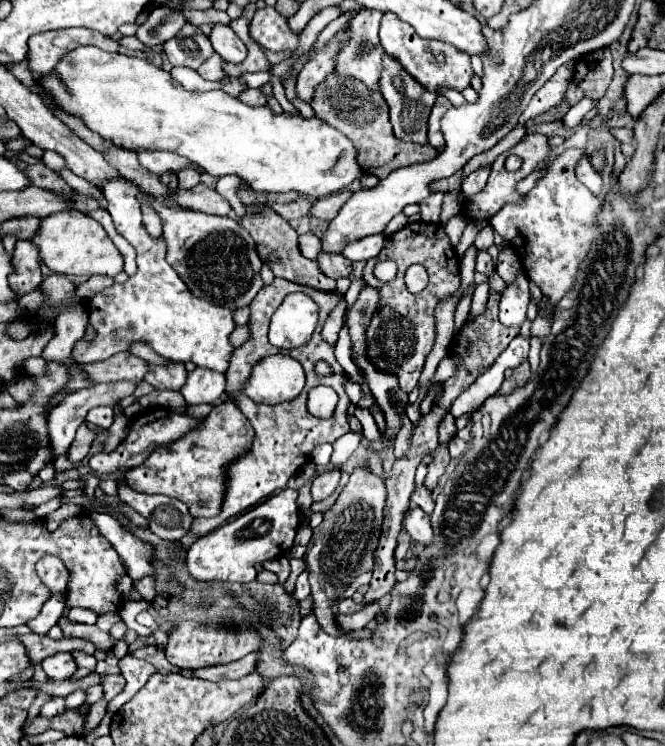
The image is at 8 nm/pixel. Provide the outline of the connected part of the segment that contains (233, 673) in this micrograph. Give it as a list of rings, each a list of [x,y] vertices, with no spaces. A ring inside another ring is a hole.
[[[256,652],[236,660],[236,662],[230,662],[230,664],[224,664],[224,666],[212,666],[212,668],[200,668],[194,672],[194,678],[204,678],[204,680],[210,680],[210,682],[218,682],[218,680],[238,680],[238,678],[244,678],[246,674],[254,672],[256,670]]]

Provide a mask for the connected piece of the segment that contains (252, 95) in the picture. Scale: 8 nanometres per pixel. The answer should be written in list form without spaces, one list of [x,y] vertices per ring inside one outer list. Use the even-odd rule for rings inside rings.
[[[250,88],[244,94],[240,94],[240,100],[248,102],[250,106],[262,106],[262,104],[268,102],[268,96],[260,88]]]

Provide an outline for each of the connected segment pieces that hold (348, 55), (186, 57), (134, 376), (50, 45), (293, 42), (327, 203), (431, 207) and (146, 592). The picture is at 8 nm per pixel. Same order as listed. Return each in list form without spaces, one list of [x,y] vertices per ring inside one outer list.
[[[362,8],[350,24],[350,42],[342,46],[336,60],[336,74],[354,76],[370,88],[378,88],[382,72],[382,44],[378,38],[378,28],[382,20],[380,10]]]
[[[188,22],[182,26],[178,36],[166,40],[162,48],[172,66],[188,66],[194,70],[214,54],[208,36]]]
[[[118,352],[116,356],[110,356],[102,362],[92,364],[78,364],[78,368],[92,380],[98,382],[116,382],[116,380],[130,380],[140,382],[144,374],[148,372],[148,362],[144,362],[138,356],[132,356],[130,352]]]
[[[64,28],[40,32],[28,40],[28,68],[38,76],[46,76],[60,62],[64,52],[72,52],[78,46],[96,46],[100,50],[118,52],[120,44],[96,30],[88,28]]]
[[[272,6],[256,10],[254,20],[250,22],[250,36],[272,52],[294,52],[298,48],[298,34],[290,30],[288,20]]]
[[[342,190],[338,194],[332,194],[328,198],[320,198],[316,200],[316,204],[312,206],[312,210],[308,212],[308,216],[312,218],[318,218],[318,220],[324,220],[324,222],[332,222],[338,214],[338,210],[344,206],[344,202],[352,196],[350,190]]]
[[[432,192],[424,202],[420,202],[420,208],[422,208],[422,220],[424,222],[430,222],[430,224],[434,224],[434,222],[438,222],[438,216],[440,216],[440,206],[442,206],[442,198],[444,198],[444,194],[440,194],[440,192]]]
[[[144,578],[144,580],[138,580],[134,582],[134,586],[138,588],[138,592],[142,594],[144,600],[152,602],[156,598],[156,584],[154,584],[154,578]]]

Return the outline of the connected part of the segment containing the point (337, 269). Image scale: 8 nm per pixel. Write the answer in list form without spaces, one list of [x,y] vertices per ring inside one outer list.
[[[320,252],[316,262],[320,264],[320,270],[330,276],[330,278],[342,278],[342,276],[350,276],[350,270],[352,270],[352,264],[340,256],[340,254],[326,254],[326,252]]]

